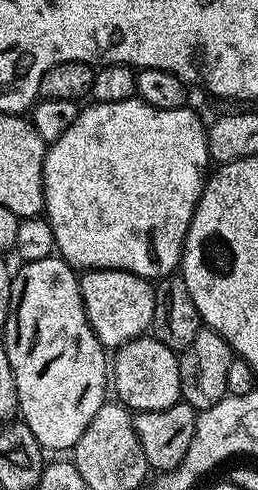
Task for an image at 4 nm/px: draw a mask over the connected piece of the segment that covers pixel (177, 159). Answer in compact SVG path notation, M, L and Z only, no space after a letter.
M135 96L123 102L94 102L90 106L83 105L78 111L76 120L60 140L49 143L44 156L42 179L46 204L44 218L49 222L54 233L57 253L65 258L71 266L87 270L127 270L136 276L147 280L169 278L179 269L182 261L182 245L190 227L196 204L202 195L203 185L208 177L206 165L211 165L212 159L206 143L207 123L201 122L190 108L180 110L161 110L152 108L147 102Z

